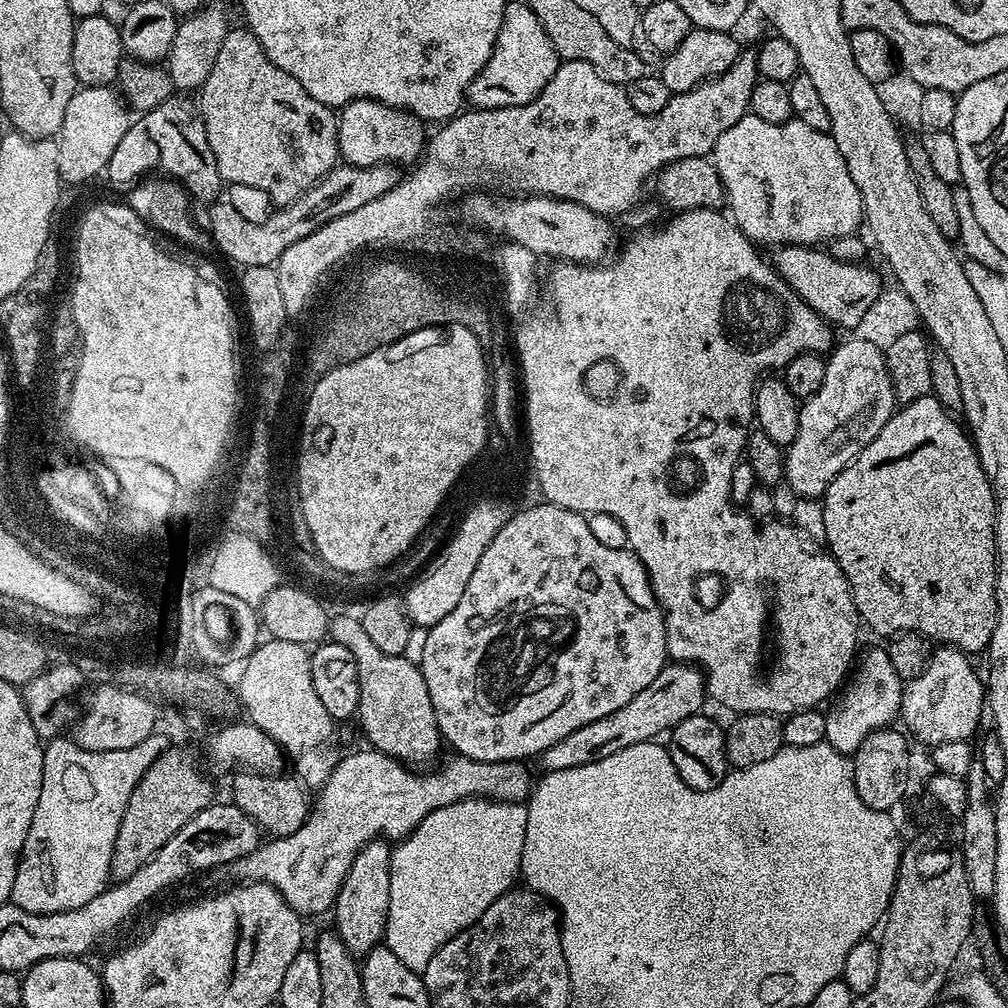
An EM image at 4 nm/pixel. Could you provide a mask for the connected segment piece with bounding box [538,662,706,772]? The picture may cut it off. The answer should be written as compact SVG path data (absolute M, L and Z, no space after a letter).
M679 662L665 663L664 669L639 694L634 694L622 710L614 710L614 714L606 714L606 718L598 718L598 722L590 722L590 726L582 726L574 730L574 734L566 734L562 742L554 742L546 751L540 753L538 763L544 772L570 770L574 766L586 766L590 762L598 762L598 758L606 758L618 750L626 750L626 746L647 744L655 741L659 732L667 733L675 728L678 722L697 715L706 701L704 673L691 664Z

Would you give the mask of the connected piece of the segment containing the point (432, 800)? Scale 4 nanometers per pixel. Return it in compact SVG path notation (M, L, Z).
M367 751L352 752L349 756L341 755L330 778L326 778L324 785L315 793L316 800L314 796L306 823L294 830L294 834L269 839L250 854L227 865L226 872L232 879L229 881L269 884L302 918L320 916L327 908L329 911L335 905L336 896L350 870L350 862L356 857L358 850L362 850L362 846L366 846L371 840L383 837L388 842L399 842L420 825L426 814L459 800L483 798L501 800L503 804L519 804L527 801L534 791L534 776L528 773L529 765L518 760L478 762L456 754L451 757L453 760L446 761L441 768L424 772L428 770L413 771L411 767L386 753Z

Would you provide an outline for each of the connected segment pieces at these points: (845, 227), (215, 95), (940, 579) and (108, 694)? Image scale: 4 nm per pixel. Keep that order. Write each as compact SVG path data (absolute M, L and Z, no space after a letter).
M751 114L744 116L718 138L710 159L718 170L718 178L722 178L732 223L753 242L771 246L824 246L834 238L853 235L864 220L864 203L858 194L858 186L854 186L854 178L850 178L850 170L846 170L846 162L842 154L838 154L834 138L827 132L806 126L801 120L793 118L785 124L775 124L762 122L762 118Z
M233 27L226 34L222 50L218 50L218 62L214 62L214 70L210 70L210 78L206 78L206 82L198 89L200 116L204 120L210 150L214 150L214 162L218 162L221 181L266 190L273 205L283 206L294 202L337 166L338 116L333 109L310 98L310 94L306 94L302 85L290 78L286 70L278 70L278 66L266 58L266 50L262 50L256 35L247 27L239 27Z
M931 394L919 396L916 400L907 401L903 407L893 412L879 434L856 455L856 459L848 467L840 471L838 478L834 478L834 482L830 482L822 497L822 503L826 518L827 551L838 562L842 574L847 578L854 598L856 615L863 623L865 620L878 635L884 636L883 638L891 638L897 632L921 632L929 640L958 648L965 654L983 653L987 649L996 629L998 615L996 610L996 499L992 493L991 482L980 469L980 459L969 433L953 413L945 410L937 402L935 396Z
M103 685L95 689L96 701L83 709L71 729L71 739L82 750L130 750L130 746L138 746L146 737L157 731L155 699L125 687Z

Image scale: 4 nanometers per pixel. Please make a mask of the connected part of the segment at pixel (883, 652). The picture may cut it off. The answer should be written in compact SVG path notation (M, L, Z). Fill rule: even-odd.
M887 647L872 648L863 656L864 653L859 657L846 687L831 701L832 709L824 712L825 741L845 754L856 753L858 746L862 746L862 742L866 742L868 736L881 728L889 727L893 723L892 719L895 721L899 717L904 693L904 684L898 670L894 670L894 662L890 662Z

